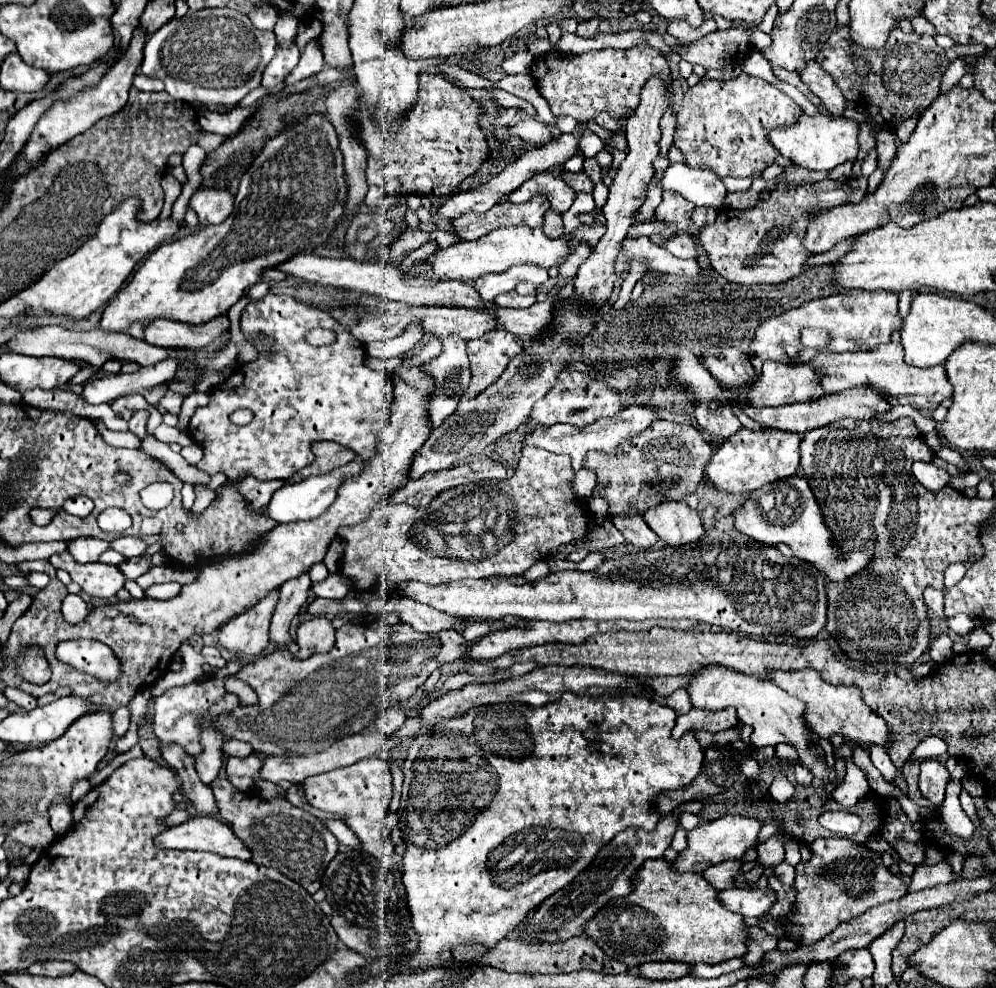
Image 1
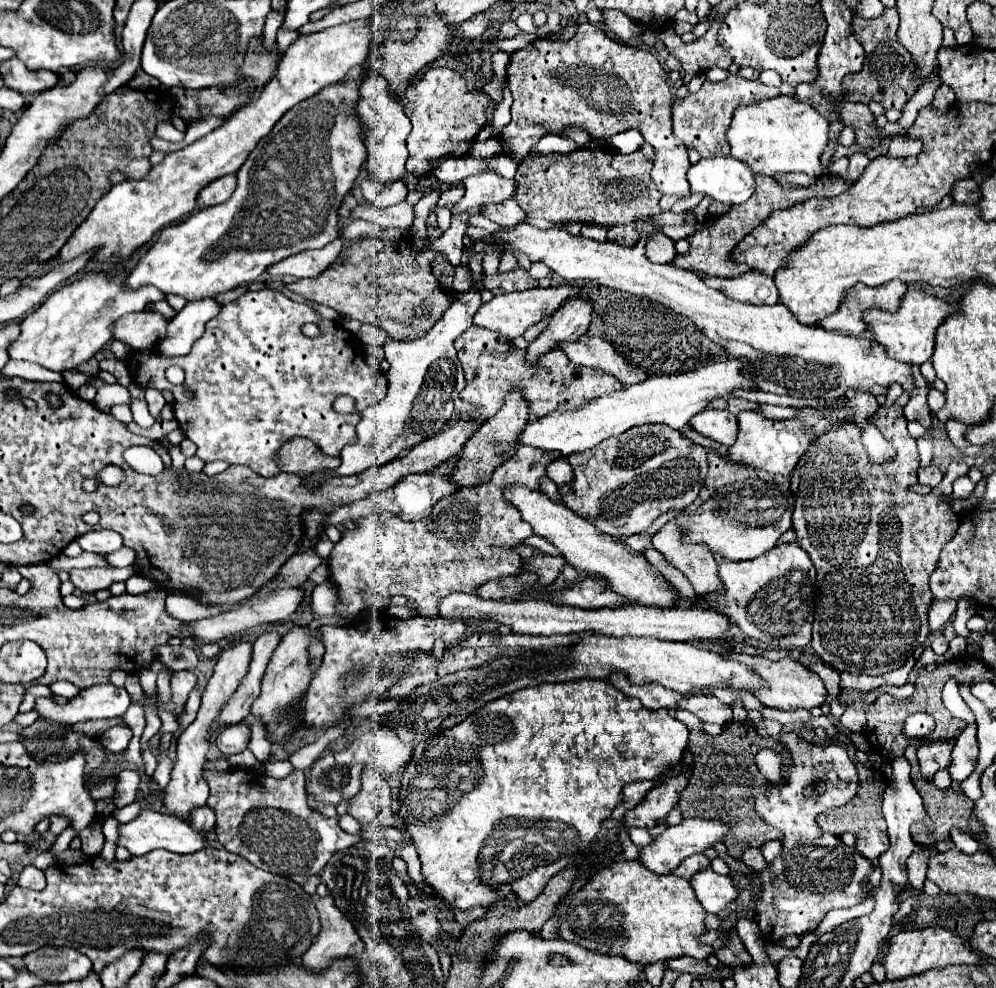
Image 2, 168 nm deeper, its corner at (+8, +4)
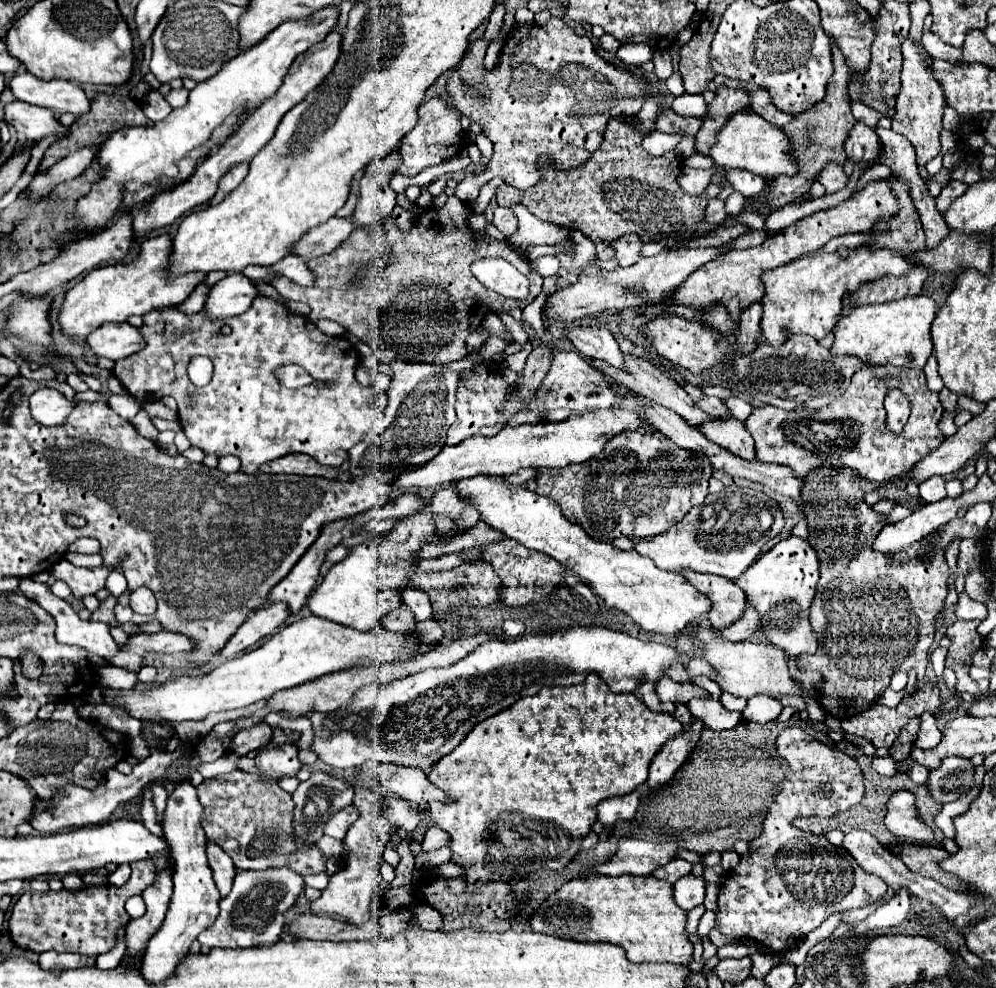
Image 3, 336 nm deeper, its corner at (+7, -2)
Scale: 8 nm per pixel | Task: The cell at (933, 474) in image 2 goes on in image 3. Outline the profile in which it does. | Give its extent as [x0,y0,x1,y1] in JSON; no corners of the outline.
[920,477,946,503]

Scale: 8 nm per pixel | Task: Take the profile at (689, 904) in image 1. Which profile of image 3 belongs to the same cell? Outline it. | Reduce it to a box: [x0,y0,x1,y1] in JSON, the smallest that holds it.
[530,875,692,963]

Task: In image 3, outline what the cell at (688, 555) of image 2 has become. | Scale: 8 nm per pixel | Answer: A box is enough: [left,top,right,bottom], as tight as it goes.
[684,571,748,629]

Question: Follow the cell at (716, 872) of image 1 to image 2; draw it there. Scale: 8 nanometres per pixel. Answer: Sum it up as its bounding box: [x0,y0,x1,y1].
[673,855,711,879]

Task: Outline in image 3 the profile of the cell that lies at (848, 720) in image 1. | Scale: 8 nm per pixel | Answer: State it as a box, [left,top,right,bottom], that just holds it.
[674,625,800,697]

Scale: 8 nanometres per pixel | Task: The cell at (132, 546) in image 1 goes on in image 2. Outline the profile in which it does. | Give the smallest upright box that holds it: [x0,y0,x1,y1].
[77,531,123,553]

